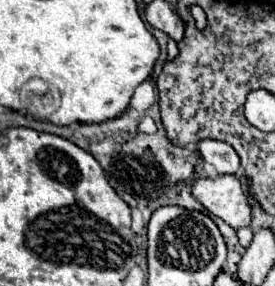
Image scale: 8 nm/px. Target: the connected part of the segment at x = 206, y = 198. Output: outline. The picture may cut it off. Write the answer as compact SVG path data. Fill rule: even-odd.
M234 175L198 179L192 187L192 195L208 209L208 213L220 217L230 227L238 229L250 225L248 195Z

